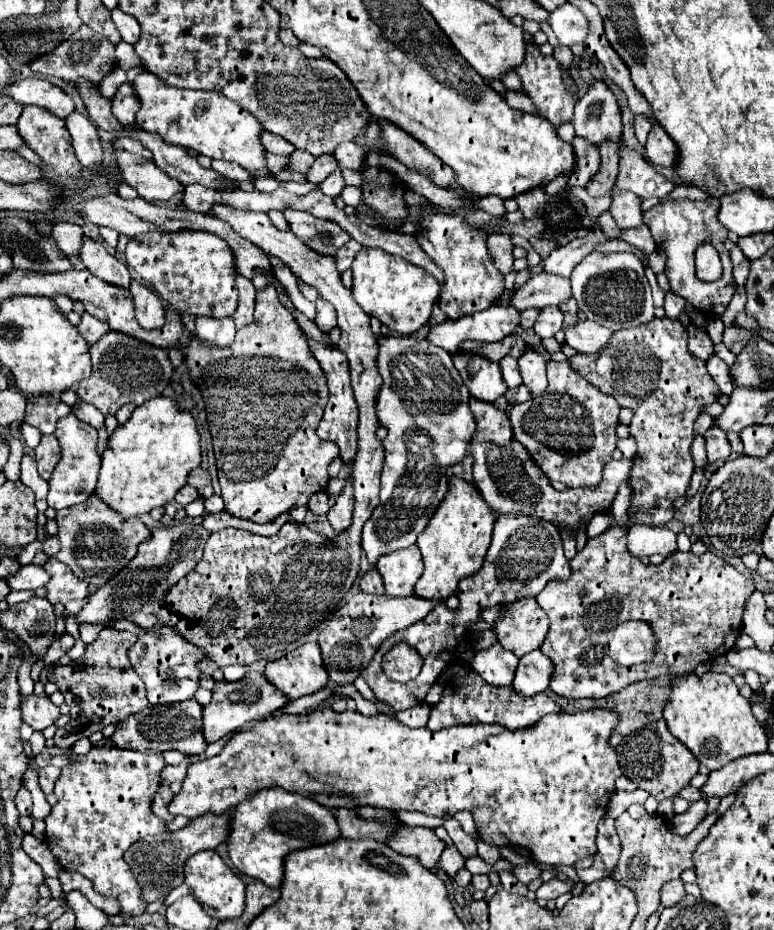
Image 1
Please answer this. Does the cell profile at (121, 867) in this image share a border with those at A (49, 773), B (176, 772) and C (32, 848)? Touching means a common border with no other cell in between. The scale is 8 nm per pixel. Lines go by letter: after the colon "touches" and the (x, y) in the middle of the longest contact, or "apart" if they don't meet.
A: touches (56, 779)
B: touches (160, 773)
C: touches (52, 853)

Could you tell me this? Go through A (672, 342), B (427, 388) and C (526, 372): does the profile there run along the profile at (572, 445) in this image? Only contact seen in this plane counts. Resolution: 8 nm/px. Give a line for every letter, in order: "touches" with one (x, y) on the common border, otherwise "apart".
A: touches (593, 384)
B: apart
C: touches (546, 380)

